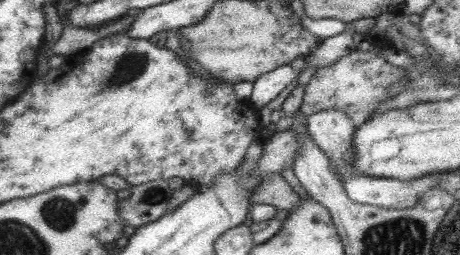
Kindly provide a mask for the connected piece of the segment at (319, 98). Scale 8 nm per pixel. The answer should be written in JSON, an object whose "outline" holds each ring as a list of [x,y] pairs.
{"outline":[[[354,48],[329,66],[315,70],[304,87],[305,92],[298,111],[305,117],[324,110],[338,110],[347,117],[357,112],[374,113],[378,103],[390,97],[390,91],[387,90],[397,84],[403,75],[405,70],[402,67],[389,64],[378,52]]]}

